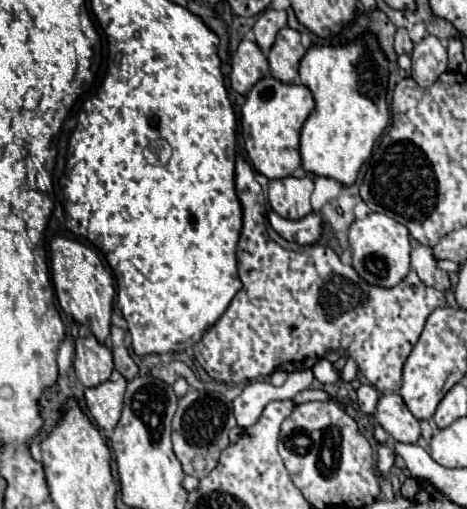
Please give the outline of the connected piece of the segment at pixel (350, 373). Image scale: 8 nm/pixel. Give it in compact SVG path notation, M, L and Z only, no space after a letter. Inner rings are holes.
M348 358L344 367L342 367L342 373L340 373L340 377L342 377L342 381L344 383L352 383L354 379L356 379L356 373L358 373L358 367L352 358Z

